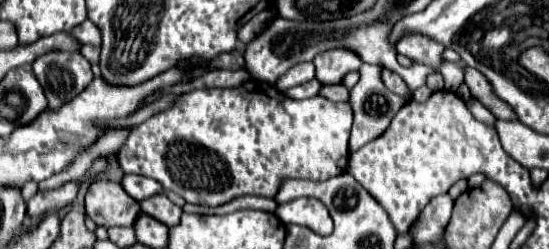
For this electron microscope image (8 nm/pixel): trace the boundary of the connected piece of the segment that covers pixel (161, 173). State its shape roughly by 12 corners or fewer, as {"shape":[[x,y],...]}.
{"shape":[[203,88],[133,128],[125,174],[187,202],[329,180],[353,110]]}

